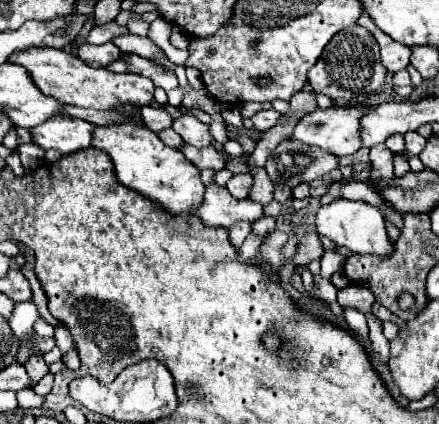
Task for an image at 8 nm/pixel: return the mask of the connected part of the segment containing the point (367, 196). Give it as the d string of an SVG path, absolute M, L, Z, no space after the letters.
M343 180L343 186L341 186L341 198L347 198L347 200L363 200L363 202L369 202L373 206L377 206L385 216L389 214L395 214L395 210L391 206L385 206L383 200L377 196L377 192L367 186L365 182L355 182L355 180Z

